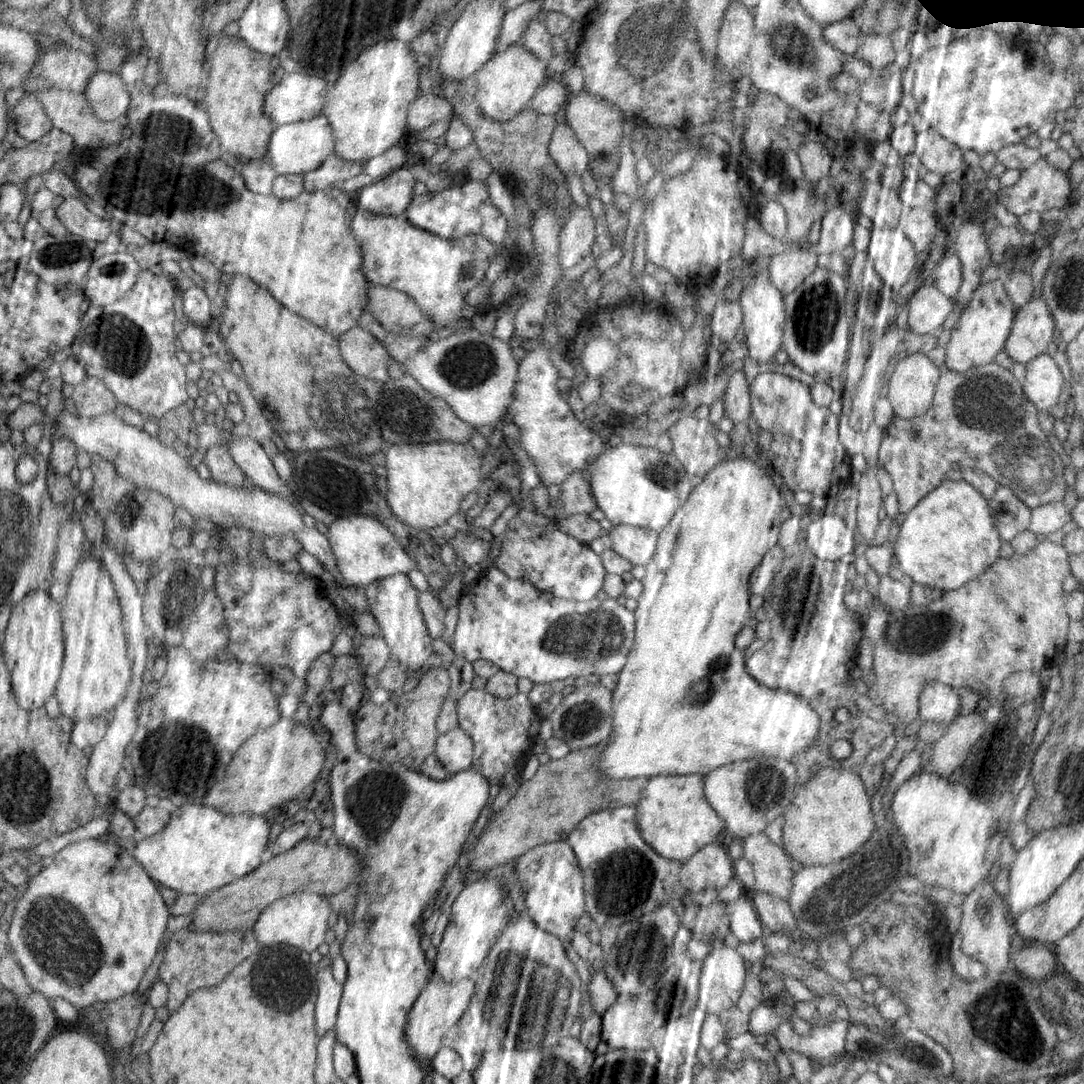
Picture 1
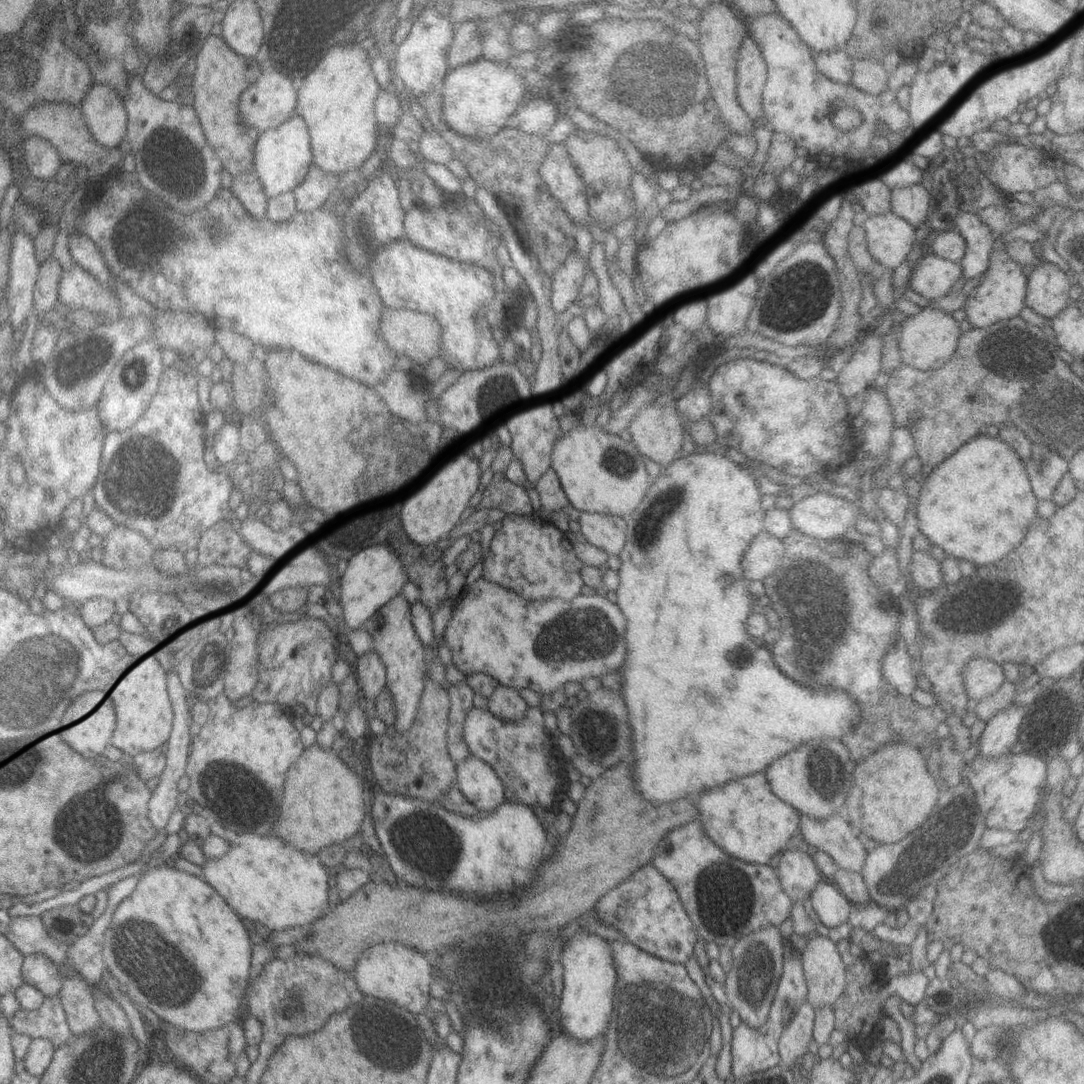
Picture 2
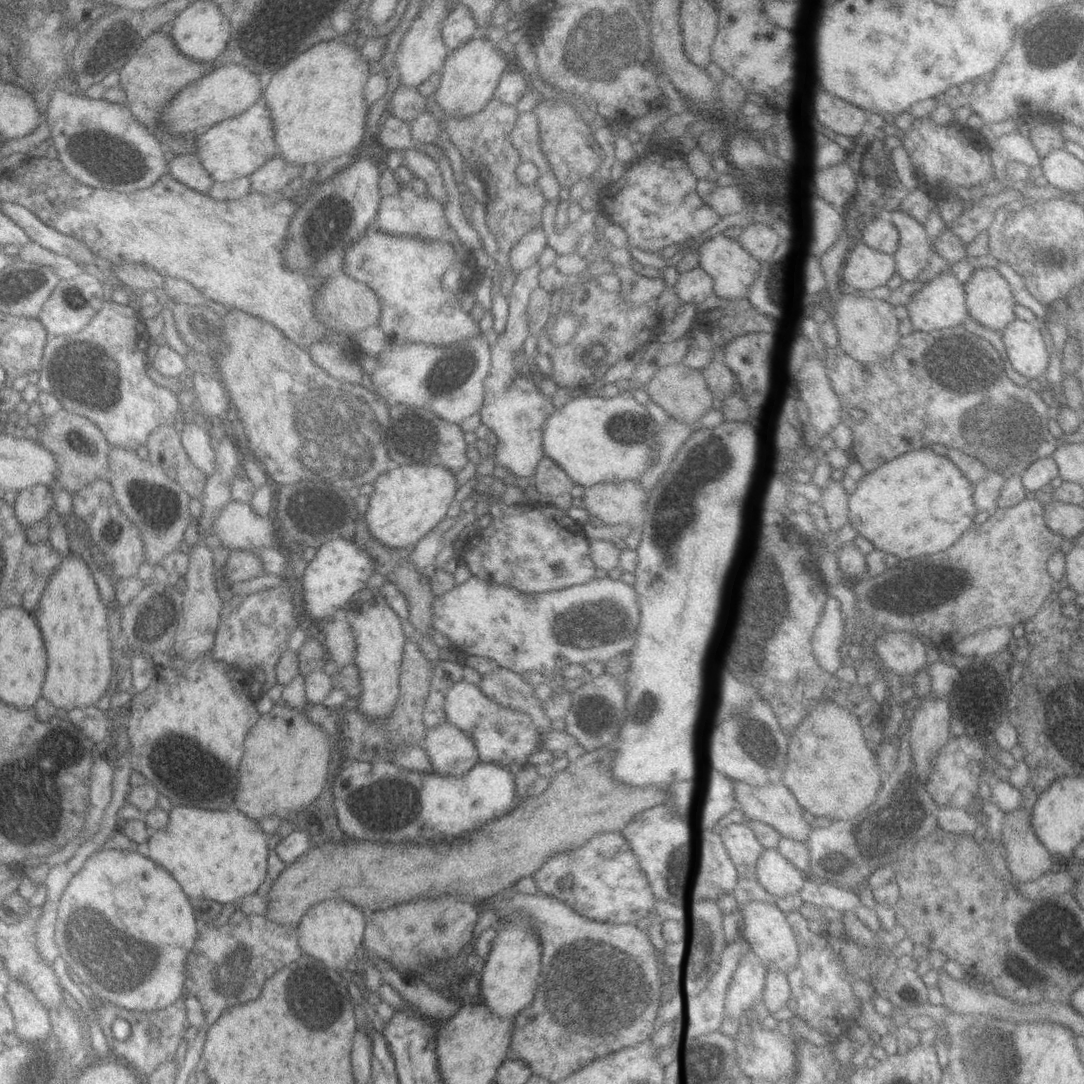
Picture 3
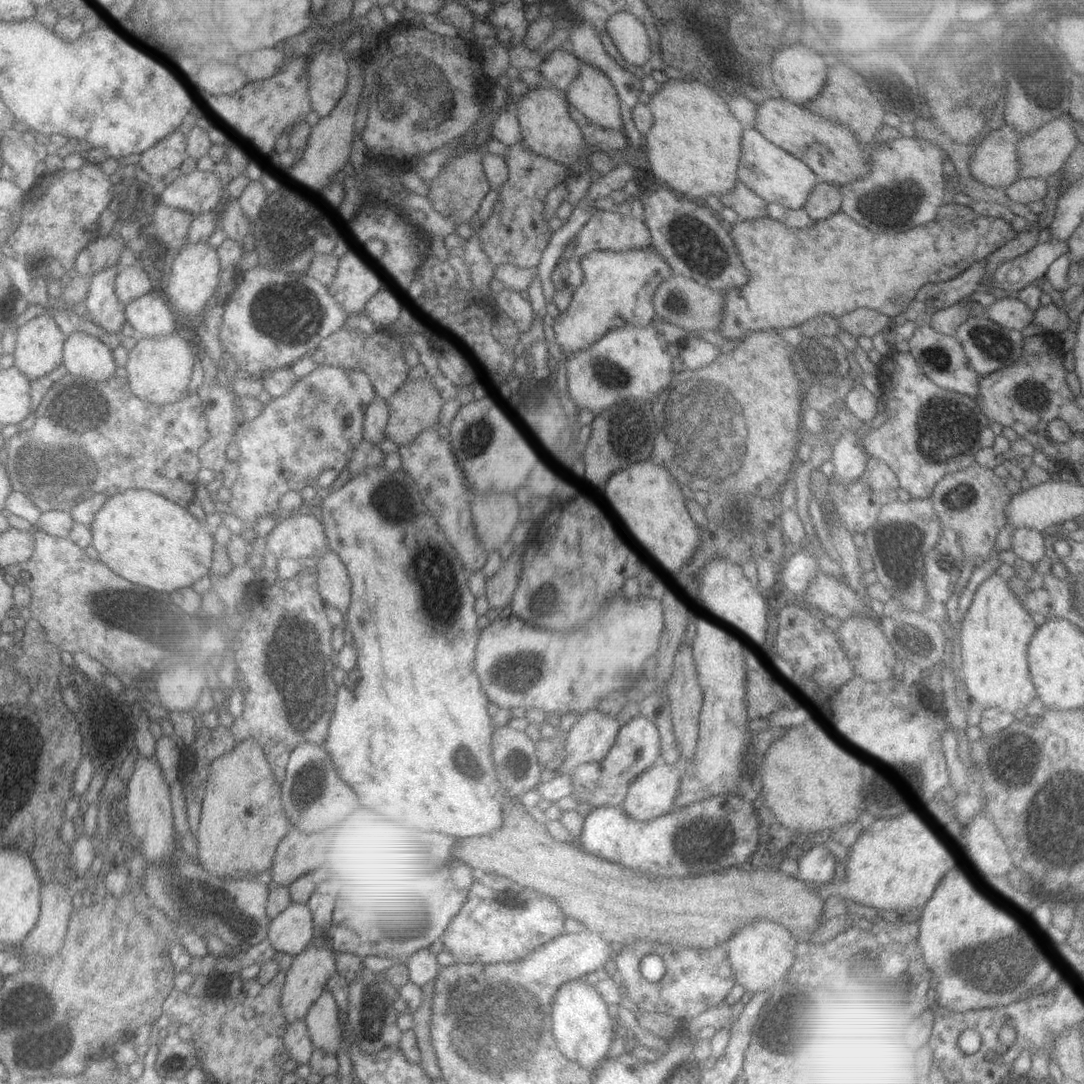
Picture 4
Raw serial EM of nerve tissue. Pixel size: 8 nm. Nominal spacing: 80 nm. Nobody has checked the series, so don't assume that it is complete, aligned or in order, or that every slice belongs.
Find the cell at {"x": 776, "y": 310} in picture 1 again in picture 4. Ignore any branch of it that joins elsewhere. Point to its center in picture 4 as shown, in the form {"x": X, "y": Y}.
{"x": 358, "y": 279}

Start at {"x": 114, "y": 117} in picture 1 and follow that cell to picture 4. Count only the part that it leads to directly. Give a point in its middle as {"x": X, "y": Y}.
{"x": 993, "y": 163}

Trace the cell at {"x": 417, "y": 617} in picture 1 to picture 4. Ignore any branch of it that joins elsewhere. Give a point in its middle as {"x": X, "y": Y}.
{"x": 717, "y": 768}

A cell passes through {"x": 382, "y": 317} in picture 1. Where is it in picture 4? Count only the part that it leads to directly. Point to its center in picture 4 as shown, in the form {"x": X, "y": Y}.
{"x": 683, "y": 302}

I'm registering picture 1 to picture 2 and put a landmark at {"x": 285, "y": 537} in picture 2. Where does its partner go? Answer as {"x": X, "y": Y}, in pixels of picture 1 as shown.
{"x": 240, "y": 443}

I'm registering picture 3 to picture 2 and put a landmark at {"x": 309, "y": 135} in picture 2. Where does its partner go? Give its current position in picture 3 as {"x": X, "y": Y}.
{"x": 283, "y": 125}

